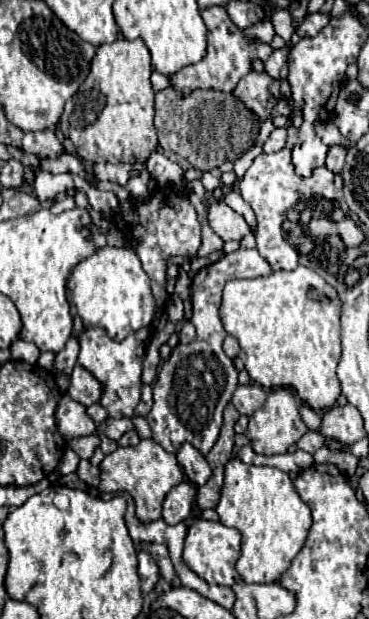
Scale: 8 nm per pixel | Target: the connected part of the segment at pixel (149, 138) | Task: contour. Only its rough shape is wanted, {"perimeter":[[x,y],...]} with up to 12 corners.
{"perimeter":[[96,50],[62,134],[84,162],[146,162],[158,148],[150,52]]}

